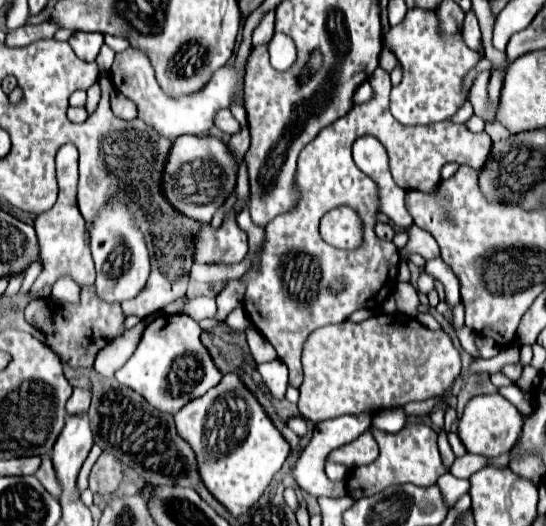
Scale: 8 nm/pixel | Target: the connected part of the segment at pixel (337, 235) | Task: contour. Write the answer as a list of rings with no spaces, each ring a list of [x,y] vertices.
[[[348,206],[327,212],[320,221],[319,231],[325,242],[336,248],[358,248],[362,242],[362,224]]]

